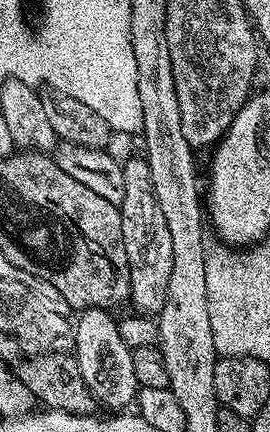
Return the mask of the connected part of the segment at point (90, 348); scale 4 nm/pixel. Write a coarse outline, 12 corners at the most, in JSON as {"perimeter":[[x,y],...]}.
{"perimeter":[[101,307],[74,320],[73,354],[108,412],[136,402],[132,348]]}

